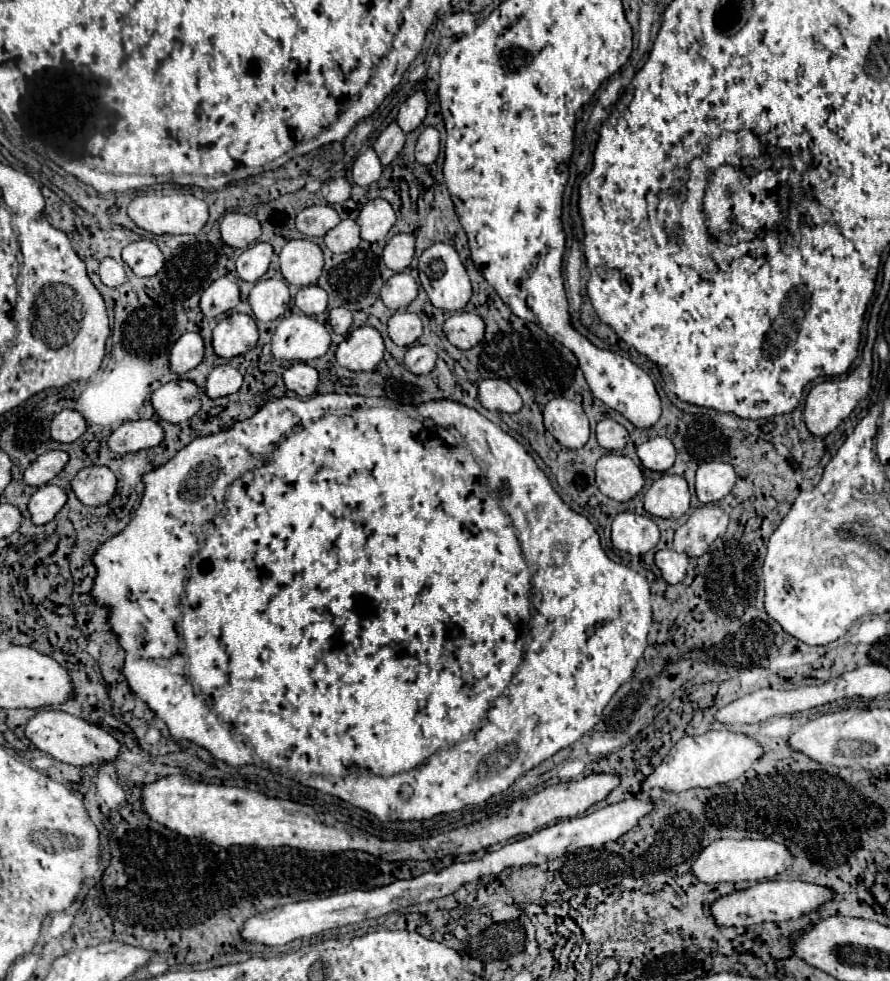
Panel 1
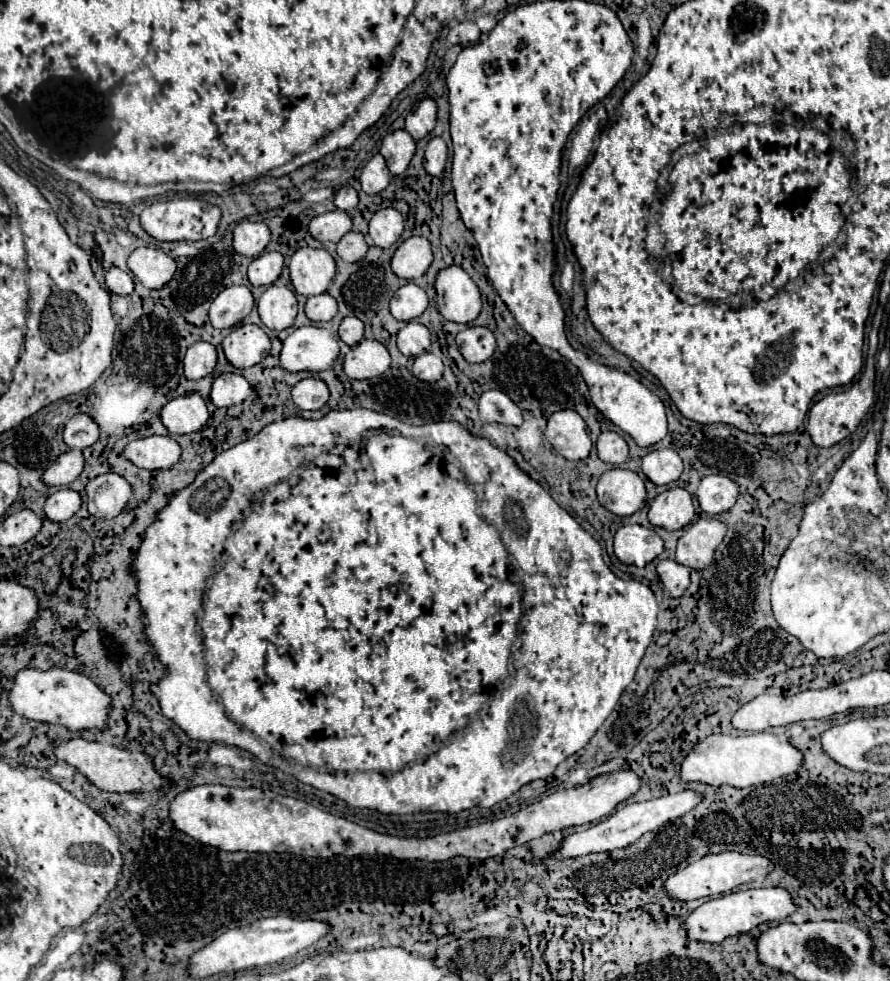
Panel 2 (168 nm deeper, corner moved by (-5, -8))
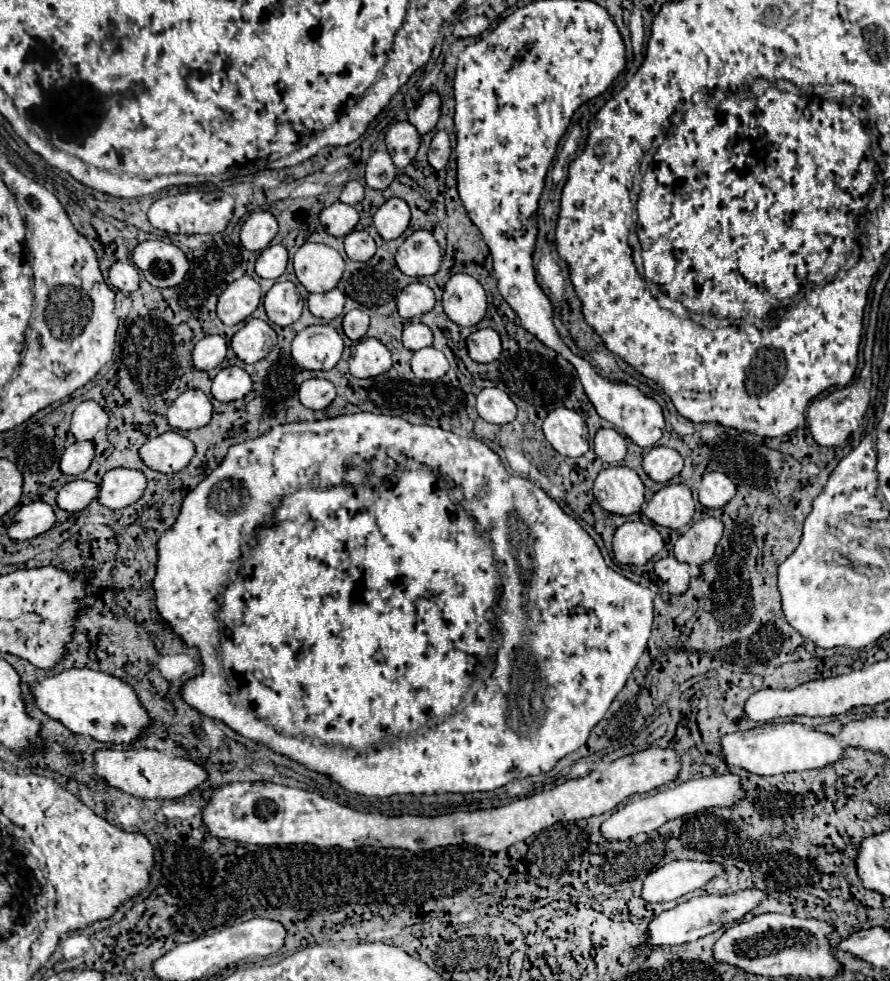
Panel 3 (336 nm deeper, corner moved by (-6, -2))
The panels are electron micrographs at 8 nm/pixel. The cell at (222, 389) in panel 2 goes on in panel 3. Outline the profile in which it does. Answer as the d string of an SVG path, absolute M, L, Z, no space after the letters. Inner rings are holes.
M226 367L220 369L212 383L212 395L218 401L236 401L242 399L246 393L252 391L250 375L240 367Z

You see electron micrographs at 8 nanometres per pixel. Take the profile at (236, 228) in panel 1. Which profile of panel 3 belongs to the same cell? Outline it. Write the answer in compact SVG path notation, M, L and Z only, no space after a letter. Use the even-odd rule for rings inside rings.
M258 211L244 221L240 231L240 241L250 251L262 251L270 245L276 233L278 233L276 217L268 211Z

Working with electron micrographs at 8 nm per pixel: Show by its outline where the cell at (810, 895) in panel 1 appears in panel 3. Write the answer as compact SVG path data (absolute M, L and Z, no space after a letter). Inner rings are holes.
M746 889L740 891L736 895L702 895L702 897L694 897L690 901L678 903L674 909L662 911L660 915L656 915L648 927L646 927L646 939L644 943L640 943L640 947L660 947L660 945L682 945L688 941L696 941L704 935L716 933L718 929L726 927L730 921L736 921L740 917L744 917L748 911L752 911L752 907L756 907L756 903L760 903L766 895L758 889Z

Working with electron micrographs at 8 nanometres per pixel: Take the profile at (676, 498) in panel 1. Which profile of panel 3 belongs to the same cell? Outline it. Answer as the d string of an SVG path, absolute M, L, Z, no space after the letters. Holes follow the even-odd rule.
M666 485L648 503L644 515L656 525L680 529L692 521L694 499L686 485Z

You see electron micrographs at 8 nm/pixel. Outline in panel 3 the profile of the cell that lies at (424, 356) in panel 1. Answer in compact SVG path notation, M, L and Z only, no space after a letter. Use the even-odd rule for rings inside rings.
M424 347L414 353L412 357L412 371L418 379L426 381L436 381L446 375L448 371L448 361L442 351L434 347Z

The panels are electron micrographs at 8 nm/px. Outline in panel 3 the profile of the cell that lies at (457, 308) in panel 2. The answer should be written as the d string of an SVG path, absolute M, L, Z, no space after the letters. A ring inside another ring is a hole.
M464 273L448 279L442 295L444 313L460 327L474 327L486 315L486 293L482 285Z

